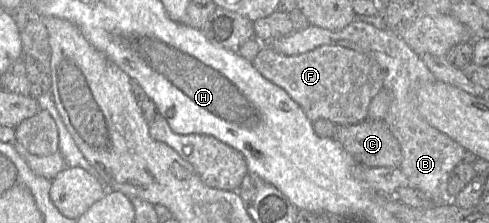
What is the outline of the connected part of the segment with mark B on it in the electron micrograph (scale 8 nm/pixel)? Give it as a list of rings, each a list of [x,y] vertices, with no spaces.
[[[354,19],[349,25],[338,31],[331,31],[310,25],[304,30],[293,32],[284,37],[262,44],[268,44],[278,53],[287,56],[303,54],[322,45],[337,45],[359,51],[374,58],[384,71],[384,90],[386,90],[391,97],[389,108],[383,120],[401,147],[402,162],[398,168],[400,168],[408,178],[409,186],[424,192],[435,203],[448,202],[447,185],[449,175],[454,167],[463,161],[466,149],[449,136],[432,127],[420,114],[418,109],[418,92],[421,87],[432,84],[437,79],[424,64],[421,57],[410,48],[398,33],[390,29],[380,29],[370,23]]]

